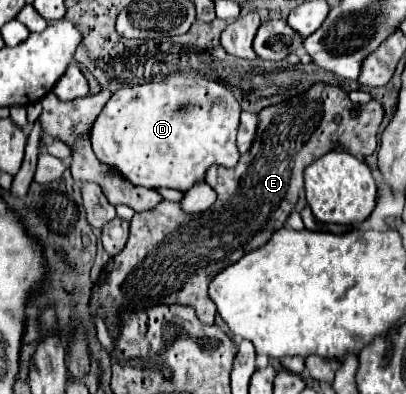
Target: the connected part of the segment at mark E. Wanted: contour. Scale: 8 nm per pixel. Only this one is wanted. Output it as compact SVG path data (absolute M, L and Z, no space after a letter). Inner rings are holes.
M323 84L313 86L305 96L261 110L257 138L239 164L235 168L211 166L207 170L205 182L217 192L217 200L209 210L189 214L177 202L163 200L153 210L135 212L125 250L105 266L109 272L105 284L93 288L93 316L101 304L111 336L119 334L119 310L123 306L185 304L195 308L199 320L213 324L217 308L207 294L213 276L249 250L263 246L285 224L303 188L305 168L327 154L335 142L341 142L351 154L373 154L383 116L379 100L355 106L345 92L341 94L339 86ZM245 230L247 236L243 236Z

